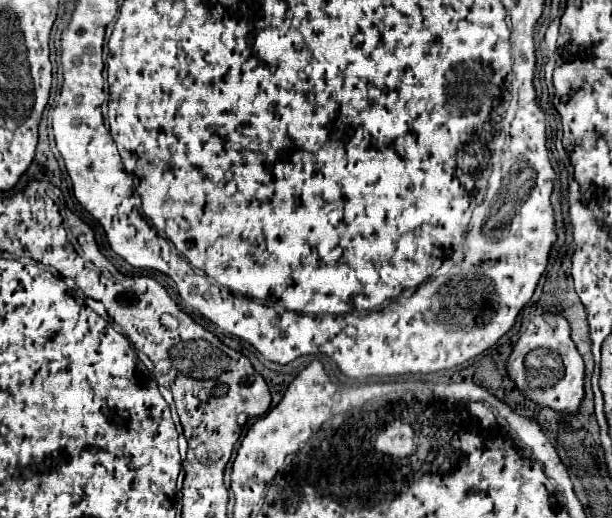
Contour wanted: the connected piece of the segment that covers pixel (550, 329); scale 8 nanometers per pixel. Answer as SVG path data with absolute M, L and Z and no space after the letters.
M551 312L535 316L513 346L507 360L507 376L533 404L577 416L585 398L585 364L569 334L569 322L563 316Z

